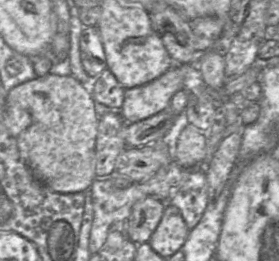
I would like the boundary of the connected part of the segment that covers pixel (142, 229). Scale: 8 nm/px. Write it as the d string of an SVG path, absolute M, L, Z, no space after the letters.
M148 197L137 202L128 221L129 239L137 245L148 242L162 218L164 209L165 203L155 198Z

